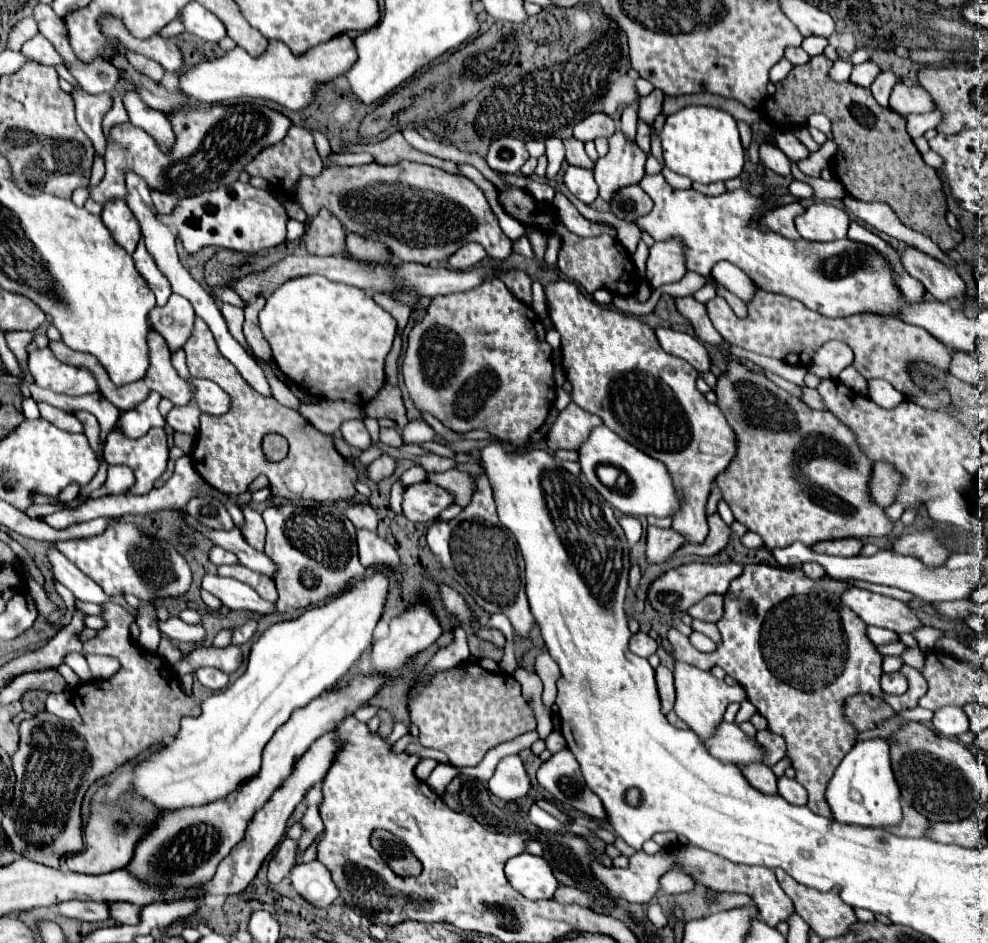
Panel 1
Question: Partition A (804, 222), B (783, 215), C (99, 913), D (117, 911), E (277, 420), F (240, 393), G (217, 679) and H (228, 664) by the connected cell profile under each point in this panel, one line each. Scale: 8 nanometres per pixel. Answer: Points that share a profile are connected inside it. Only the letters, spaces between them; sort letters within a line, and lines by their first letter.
A
B
C
D
E F
G
H

